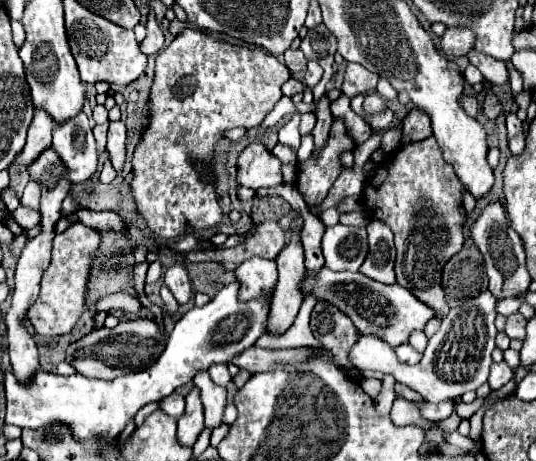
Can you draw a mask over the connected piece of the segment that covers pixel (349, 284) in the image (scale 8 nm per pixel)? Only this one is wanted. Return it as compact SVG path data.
M323 266L313 276L305 274L305 278L301 280L301 292L303 296L311 294L315 296L315 300L337 306L341 312L345 312L353 320L353 324L357 326L361 334L381 336L393 348L407 342L413 330L425 328L427 320L435 316L435 312L423 302L419 302L407 288L399 284L375 282L361 272L333 272L327 266Z

